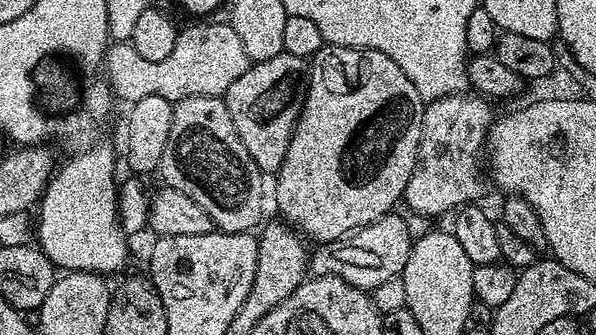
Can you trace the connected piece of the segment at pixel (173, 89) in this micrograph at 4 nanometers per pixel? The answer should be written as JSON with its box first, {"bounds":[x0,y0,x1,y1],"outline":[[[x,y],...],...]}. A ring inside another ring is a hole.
{"bounds":[103,19,251,103],"outline":[[[217,19],[206,20],[206,25],[189,25],[186,29],[184,26],[175,39],[175,48],[159,63],[143,59],[131,43],[110,44],[103,72],[114,98],[122,97],[125,103],[147,99],[147,95],[159,95],[174,103],[188,97],[224,98],[231,83],[249,69],[251,62],[232,24],[213,20]]]}

